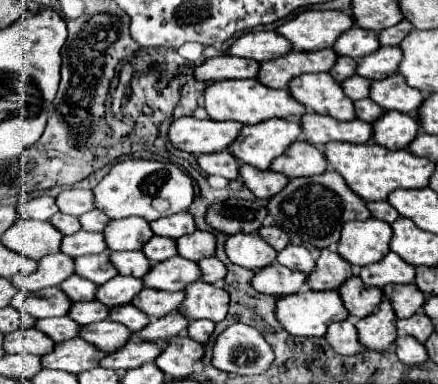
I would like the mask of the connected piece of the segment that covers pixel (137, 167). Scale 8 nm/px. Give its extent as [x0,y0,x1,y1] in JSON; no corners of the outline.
[93,159,193,221]

